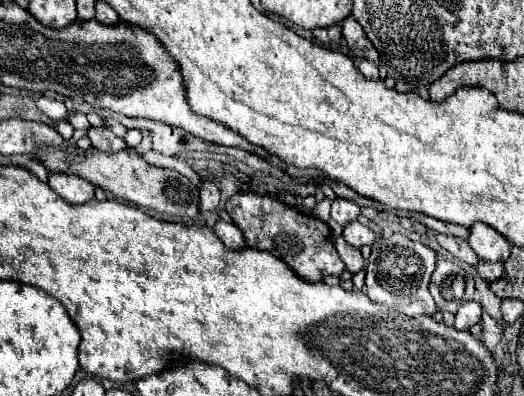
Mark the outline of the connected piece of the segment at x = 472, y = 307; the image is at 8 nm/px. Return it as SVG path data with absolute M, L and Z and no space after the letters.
M468 301L466 305L462 305L462 309L458 309L454 327L456 329L470 329L472 325L480 323L480 319L482 319L482 305L476 301Z

